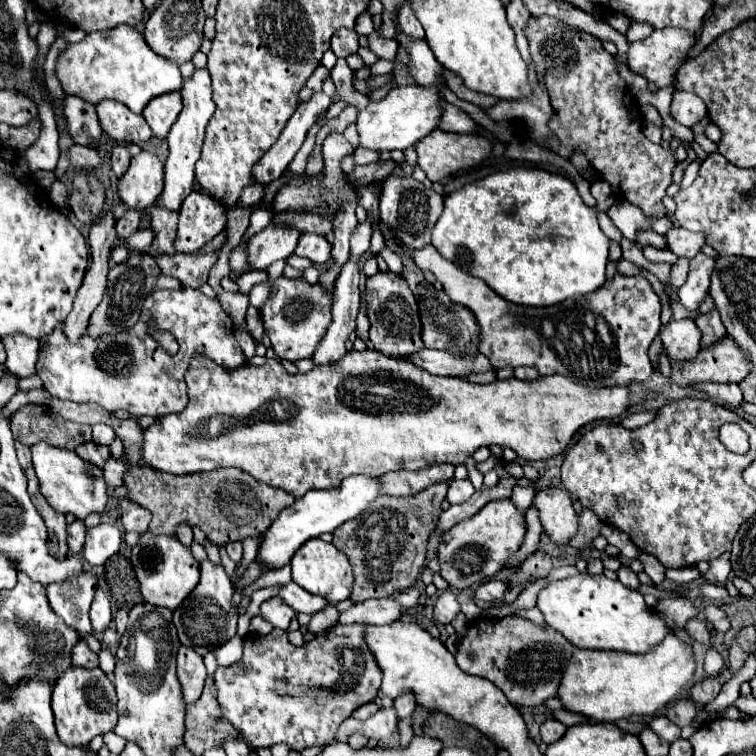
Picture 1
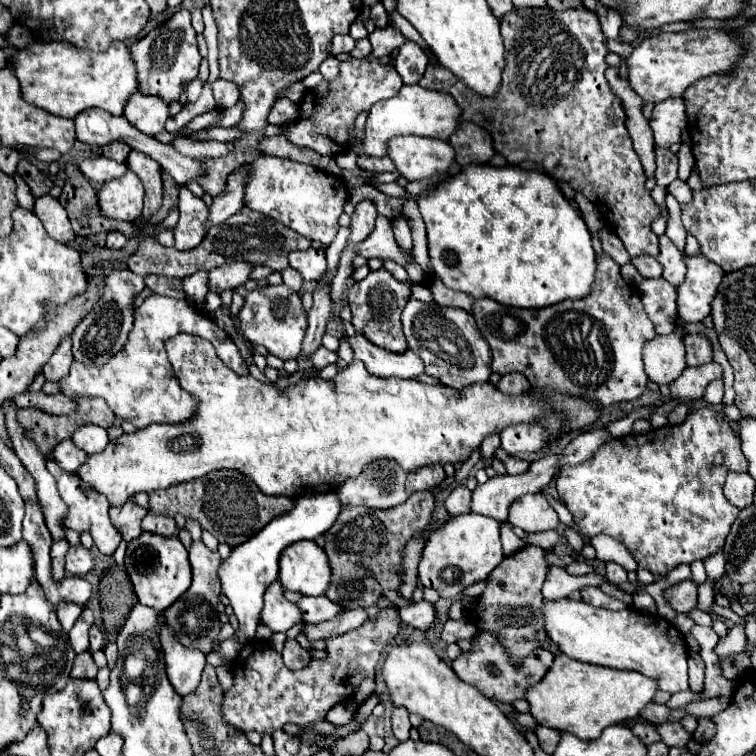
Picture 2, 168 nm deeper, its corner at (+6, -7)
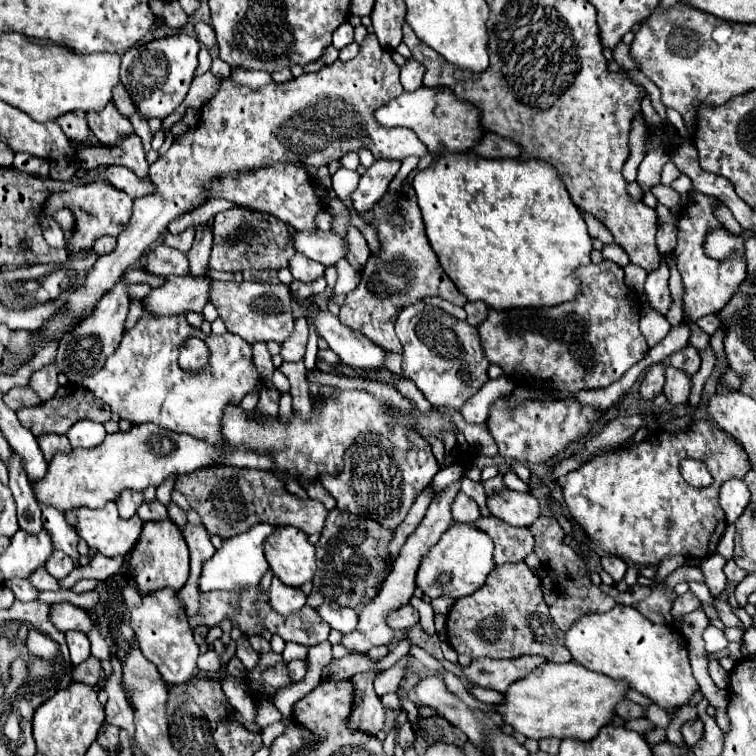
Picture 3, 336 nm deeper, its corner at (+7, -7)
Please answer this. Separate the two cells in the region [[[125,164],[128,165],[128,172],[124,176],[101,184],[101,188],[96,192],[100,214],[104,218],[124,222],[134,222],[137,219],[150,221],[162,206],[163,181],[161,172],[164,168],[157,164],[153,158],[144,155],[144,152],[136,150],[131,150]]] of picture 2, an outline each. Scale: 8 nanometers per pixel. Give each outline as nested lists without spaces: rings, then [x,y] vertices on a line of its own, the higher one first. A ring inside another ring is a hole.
[[[131,150],[125,164],[142,181],[144,186],[142,220],[150,221],[162,206],[163,181],[161,172],[164,168],[157,164],[153,158],[144,155],[144,152],[136,150]]]
[[[132,170],[101,185],[96,197],[104,218],[124,222],[142,219],[144,186]]]

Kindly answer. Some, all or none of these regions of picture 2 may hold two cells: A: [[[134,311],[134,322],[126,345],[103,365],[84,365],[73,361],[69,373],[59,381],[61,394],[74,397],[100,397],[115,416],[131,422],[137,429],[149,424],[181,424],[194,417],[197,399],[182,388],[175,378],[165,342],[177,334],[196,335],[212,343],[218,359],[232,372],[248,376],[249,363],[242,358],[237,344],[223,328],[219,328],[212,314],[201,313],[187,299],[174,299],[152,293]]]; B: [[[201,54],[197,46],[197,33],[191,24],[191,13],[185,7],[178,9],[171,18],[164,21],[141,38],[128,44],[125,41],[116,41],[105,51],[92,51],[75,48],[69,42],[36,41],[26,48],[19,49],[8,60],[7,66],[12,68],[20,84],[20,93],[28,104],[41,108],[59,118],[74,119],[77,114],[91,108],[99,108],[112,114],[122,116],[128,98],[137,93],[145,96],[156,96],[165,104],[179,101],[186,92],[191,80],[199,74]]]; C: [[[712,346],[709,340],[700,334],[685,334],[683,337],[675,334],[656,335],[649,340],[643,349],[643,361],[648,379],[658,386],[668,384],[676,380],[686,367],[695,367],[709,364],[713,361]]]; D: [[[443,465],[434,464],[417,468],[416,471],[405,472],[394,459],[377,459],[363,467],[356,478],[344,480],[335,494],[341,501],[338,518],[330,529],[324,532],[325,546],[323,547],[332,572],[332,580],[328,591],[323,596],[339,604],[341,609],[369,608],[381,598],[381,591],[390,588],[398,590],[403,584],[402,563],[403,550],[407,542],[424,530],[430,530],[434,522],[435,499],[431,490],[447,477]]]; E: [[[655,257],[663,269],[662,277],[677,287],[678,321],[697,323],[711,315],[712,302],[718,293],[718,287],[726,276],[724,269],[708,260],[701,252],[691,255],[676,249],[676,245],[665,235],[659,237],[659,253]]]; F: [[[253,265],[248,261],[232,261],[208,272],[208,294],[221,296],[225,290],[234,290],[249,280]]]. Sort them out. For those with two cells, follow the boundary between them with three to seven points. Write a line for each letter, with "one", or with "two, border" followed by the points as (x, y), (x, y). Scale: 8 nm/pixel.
A: one
B: two, border (129, 44), (129, 54), (134, 64), (139, 92)
C: two, border (683, 337), (684, 359), (687, 366)
D: two, border (430, 491), (416, 491), (402, 503), (386, 509), (365, 505), (341, 505)
E: two, border (683, 253), (682, 261), (686, 269), (685, 276), (677, 287)
F: one

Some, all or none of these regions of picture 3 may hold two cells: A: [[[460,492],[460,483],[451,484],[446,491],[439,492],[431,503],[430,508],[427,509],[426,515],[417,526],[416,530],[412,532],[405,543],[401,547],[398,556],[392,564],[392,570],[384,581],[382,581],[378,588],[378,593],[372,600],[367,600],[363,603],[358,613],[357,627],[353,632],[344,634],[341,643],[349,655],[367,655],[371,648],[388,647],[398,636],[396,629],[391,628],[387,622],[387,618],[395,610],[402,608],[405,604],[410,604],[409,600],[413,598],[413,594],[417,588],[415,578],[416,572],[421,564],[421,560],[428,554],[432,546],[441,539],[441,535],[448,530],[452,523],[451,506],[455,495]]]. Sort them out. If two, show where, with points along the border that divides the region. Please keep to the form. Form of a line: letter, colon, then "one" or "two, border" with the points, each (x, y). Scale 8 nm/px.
A: one

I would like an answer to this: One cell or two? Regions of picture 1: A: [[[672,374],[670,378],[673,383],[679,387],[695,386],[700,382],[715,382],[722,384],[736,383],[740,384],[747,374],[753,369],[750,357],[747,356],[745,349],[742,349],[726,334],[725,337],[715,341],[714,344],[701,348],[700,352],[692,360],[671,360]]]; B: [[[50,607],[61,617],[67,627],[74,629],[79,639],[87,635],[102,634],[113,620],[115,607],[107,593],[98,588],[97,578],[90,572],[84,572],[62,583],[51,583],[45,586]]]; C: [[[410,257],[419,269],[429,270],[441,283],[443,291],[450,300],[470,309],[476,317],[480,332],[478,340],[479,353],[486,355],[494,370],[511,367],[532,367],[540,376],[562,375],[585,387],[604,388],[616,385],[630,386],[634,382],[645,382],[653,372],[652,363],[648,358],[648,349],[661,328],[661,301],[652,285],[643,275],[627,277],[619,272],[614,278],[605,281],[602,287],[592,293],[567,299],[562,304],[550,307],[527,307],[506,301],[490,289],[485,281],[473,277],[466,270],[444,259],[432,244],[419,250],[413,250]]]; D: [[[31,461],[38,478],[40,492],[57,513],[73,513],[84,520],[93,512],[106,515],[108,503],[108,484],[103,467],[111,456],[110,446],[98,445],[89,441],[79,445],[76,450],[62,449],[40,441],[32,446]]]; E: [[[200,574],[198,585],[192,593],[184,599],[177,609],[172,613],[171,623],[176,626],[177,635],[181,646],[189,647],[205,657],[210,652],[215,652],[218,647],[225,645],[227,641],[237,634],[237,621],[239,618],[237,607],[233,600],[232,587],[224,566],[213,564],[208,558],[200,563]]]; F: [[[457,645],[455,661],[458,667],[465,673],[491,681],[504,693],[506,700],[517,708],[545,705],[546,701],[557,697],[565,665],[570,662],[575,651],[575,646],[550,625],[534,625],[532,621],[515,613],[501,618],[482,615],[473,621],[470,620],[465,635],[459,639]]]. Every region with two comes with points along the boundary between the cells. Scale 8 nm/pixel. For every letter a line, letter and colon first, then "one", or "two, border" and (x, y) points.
A: one
B: two, border (97, 587), (88, 612), (91, 629), (94, 632)
C: one
D: two, border (74, 451), (83, 459), (102, 468)
E: one
F: one

